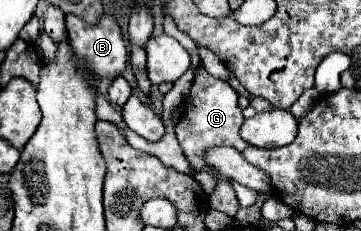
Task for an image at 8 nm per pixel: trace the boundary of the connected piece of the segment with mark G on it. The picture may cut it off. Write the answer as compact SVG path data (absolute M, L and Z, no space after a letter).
M199 64L195 68L195 80L191 84L189 96L183 102L183 114L181 114L181 120L175 126L175 132L177 132L177 140L179 140L181 148L183 148L183 154L187 156L189 164L197 172L211 170L205 164L205 148L211 148L211 146L233 146L239 152L247 148L247 144L239 136L239 128L241 128L245 118L243 118L241 108L237 106L237 98L239 98L237 92L229 86L227 80L211 76L203 68L203 64Z

